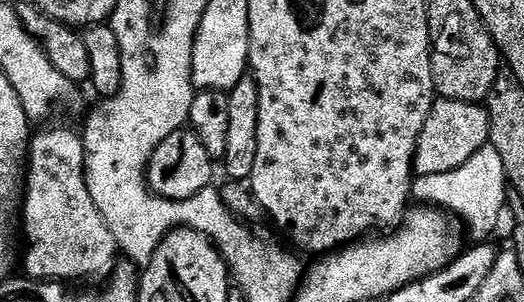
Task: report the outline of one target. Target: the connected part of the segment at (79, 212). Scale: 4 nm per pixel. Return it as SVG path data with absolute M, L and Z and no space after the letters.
M56 124L53 128L44 128L40 133L31 137L28 145L28 162L26 165L26 183L22 188L22 212L24 208L24 240L28 243L28 249L24 252L24 268L33 280L55 280L57 282L69 282L68 280L96 280L99 276L109 277L112 269L118 262L118 249L114 234L106 226L102 214L98 214L98 206L94 206L94 198L90 198L90 190L86 186L84 177L84 138L79 131L67 128L64 124Z

